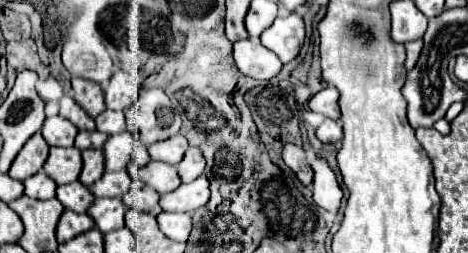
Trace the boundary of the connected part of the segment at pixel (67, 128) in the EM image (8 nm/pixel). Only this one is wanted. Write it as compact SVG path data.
M61 116L47 118L41 128L41 134L49 146L73 146L77 132L79 130L69 120L65 120Z

